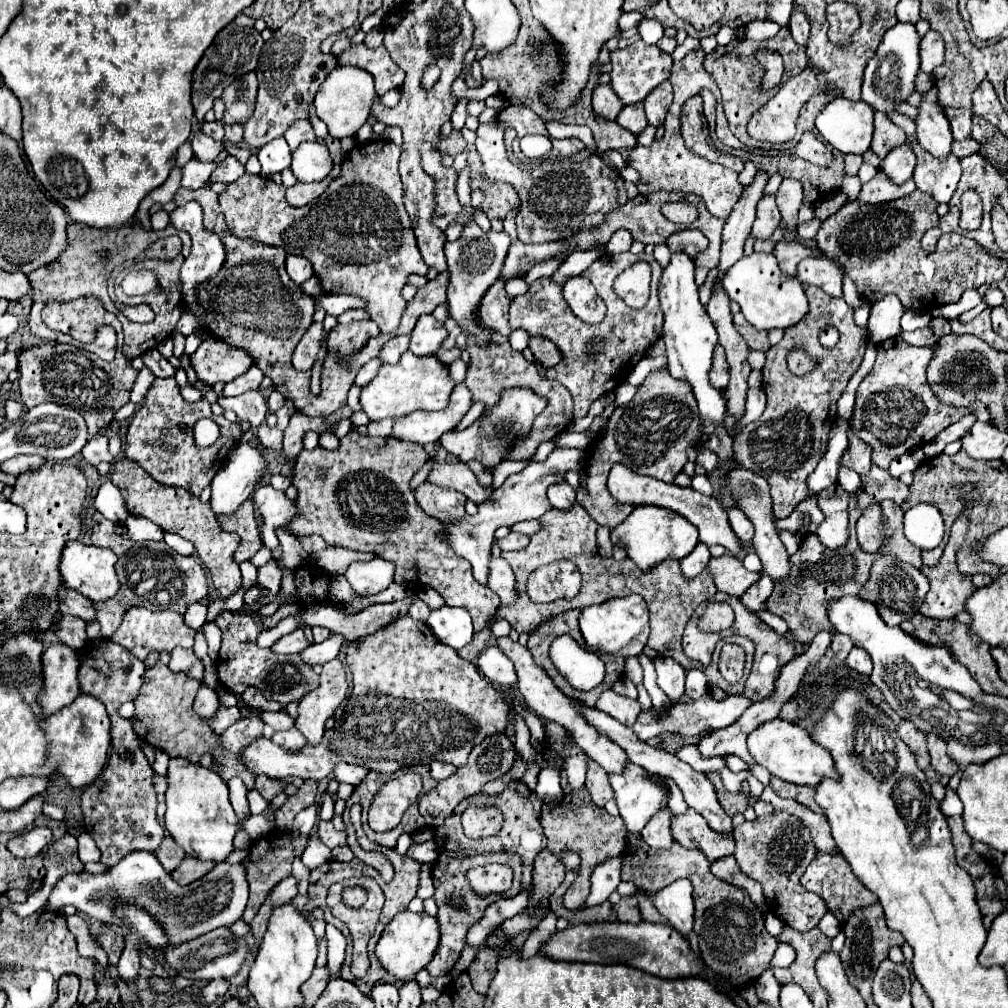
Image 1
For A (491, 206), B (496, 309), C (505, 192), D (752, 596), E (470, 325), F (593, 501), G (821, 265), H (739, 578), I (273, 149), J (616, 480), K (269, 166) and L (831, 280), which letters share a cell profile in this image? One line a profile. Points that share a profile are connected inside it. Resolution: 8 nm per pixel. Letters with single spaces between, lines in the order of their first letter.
A C
B
D
E
F
G L
H
I K
J

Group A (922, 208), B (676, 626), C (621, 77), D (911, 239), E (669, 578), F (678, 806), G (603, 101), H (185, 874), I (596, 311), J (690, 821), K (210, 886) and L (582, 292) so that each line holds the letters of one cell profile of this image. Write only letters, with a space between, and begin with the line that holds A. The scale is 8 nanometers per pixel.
A D
B E
C
F
G
H
I L
J
K

